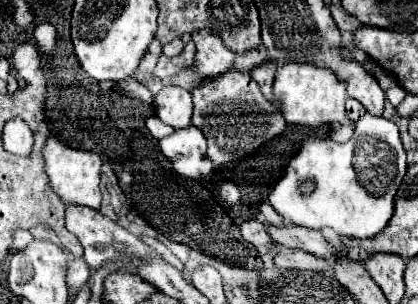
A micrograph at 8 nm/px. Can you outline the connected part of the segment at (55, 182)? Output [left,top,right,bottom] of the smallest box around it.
[42,135,102,209]

